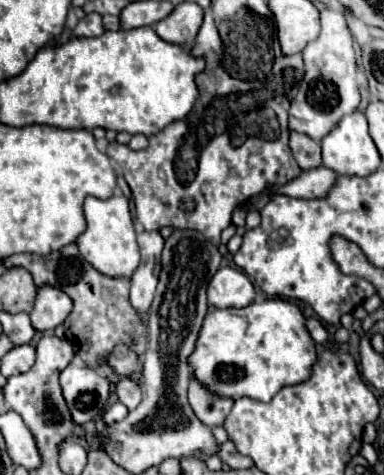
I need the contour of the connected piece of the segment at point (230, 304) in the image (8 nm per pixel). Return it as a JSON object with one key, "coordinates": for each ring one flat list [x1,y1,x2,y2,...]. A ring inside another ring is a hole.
{"coordinates":[[219,268,207,286,209,304,215,308,245,308,255,300,251,280,239,268]]}

